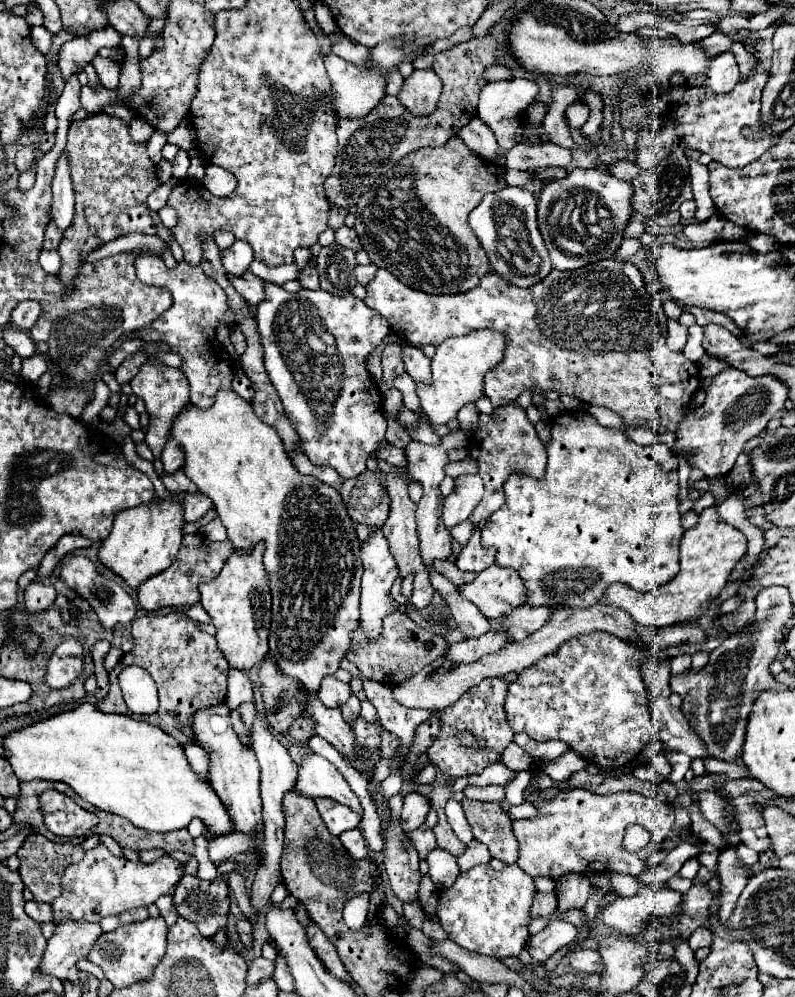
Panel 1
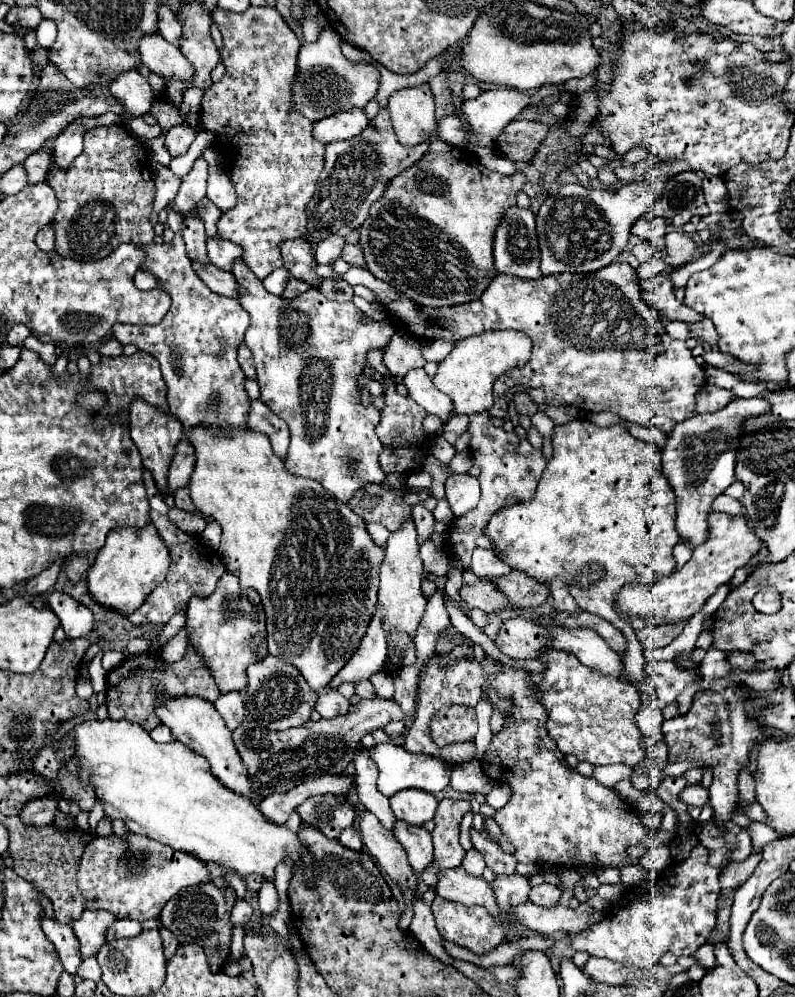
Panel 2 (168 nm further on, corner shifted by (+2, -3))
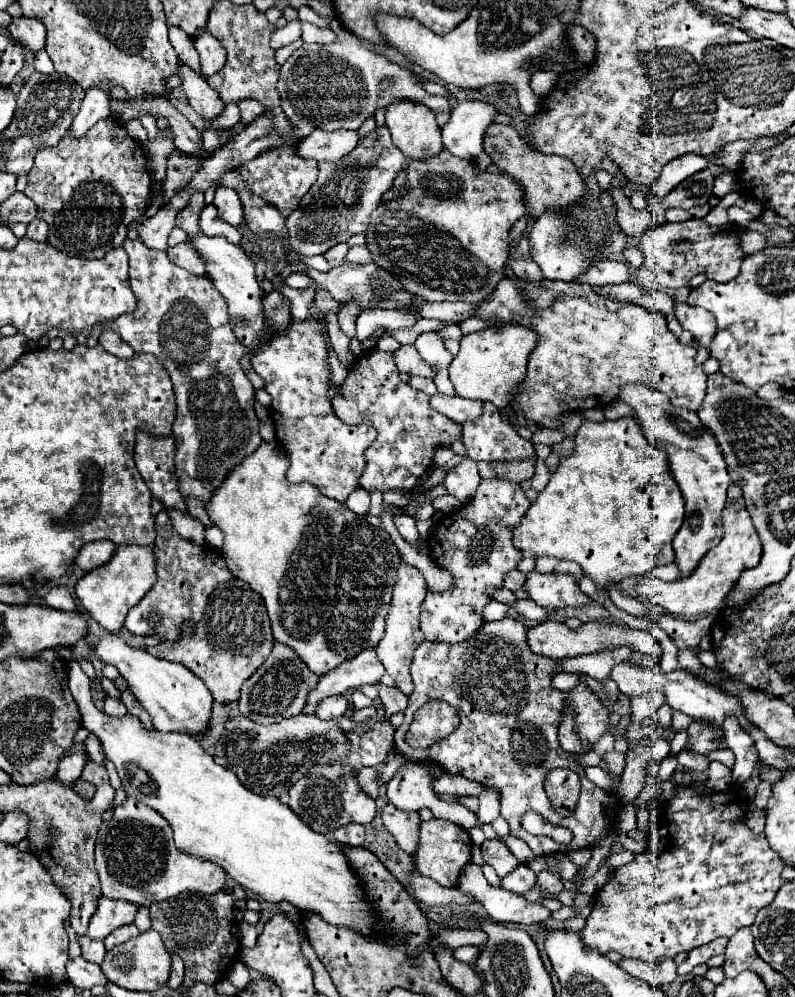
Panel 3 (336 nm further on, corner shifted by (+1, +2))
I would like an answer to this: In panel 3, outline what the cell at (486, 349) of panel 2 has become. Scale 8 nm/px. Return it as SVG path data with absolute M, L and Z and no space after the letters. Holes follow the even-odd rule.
M518 324L490 326L486 330L462 336L460 352L450 364L450 380L454 390L462 398L490 400L494 406L504 410L512 400L512 390L526 376L528 354L536 346L536 332Z

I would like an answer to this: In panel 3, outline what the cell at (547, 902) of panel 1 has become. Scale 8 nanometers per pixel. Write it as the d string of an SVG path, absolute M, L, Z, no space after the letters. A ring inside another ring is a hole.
M542 870L542 872L538 874L538 886L540 886L544 892L548 892L550 896L556 896L558 892L564 890L562 880L556 878L556 876L552 876L548 870Z

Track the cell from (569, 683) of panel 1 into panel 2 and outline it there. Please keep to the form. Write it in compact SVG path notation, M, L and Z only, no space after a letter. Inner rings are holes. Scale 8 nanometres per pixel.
M549 649L539 661L547 665L543 683L539 683L539 695L549 711L547 731L555 739L559 751L573 753L579 761L589 761L595 767L611 763L635 767L639 759L643 759L643 733L633 721L641 707L635 687L627 681L607 679L605 675L583 667L583 663L569 651Z

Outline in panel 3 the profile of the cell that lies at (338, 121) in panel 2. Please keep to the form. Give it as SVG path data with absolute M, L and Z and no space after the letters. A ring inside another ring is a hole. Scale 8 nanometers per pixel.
M314 130L308 138L304 138L298 144L298 154L302 158L314 160L336 160L352 152L358 140L360 140L358 132L354 130L334 130L334 132Z

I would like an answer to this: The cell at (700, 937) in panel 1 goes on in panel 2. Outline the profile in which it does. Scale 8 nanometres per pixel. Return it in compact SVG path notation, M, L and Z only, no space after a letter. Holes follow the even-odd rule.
M705 943L699 953L695 953L695 957L699 959L699 963L705 967L705 969L711 969L715 965L715 955L713 955L713 947L709 943Z

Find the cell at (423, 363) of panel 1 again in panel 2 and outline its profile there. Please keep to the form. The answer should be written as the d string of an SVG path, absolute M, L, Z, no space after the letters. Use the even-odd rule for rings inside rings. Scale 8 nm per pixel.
M411 369L409 375L403 377L403 383L409 389L409 397L427 413L437 415L443 423L447 423L455 415L451 399L433 385L423 369Z

